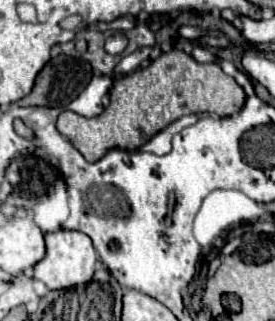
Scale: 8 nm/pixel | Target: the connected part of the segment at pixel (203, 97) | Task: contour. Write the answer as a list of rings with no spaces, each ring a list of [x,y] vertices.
[[[173,49],[171,53],[157,57],[149,67],[115,81],[111,89],[111,103],[101,115],[87,119],[73,111],[63,111],[57,119],[57,129],[87,161],[93,163],[109,149],[139,149],[153,135],[183,115],[215,113],[219,117],[229,117],[241,111],[243,103],[245,91],[237,85],[237,81],[233,81],[233,77],[225,75],[217,63],[197,63],[185,51]]]

